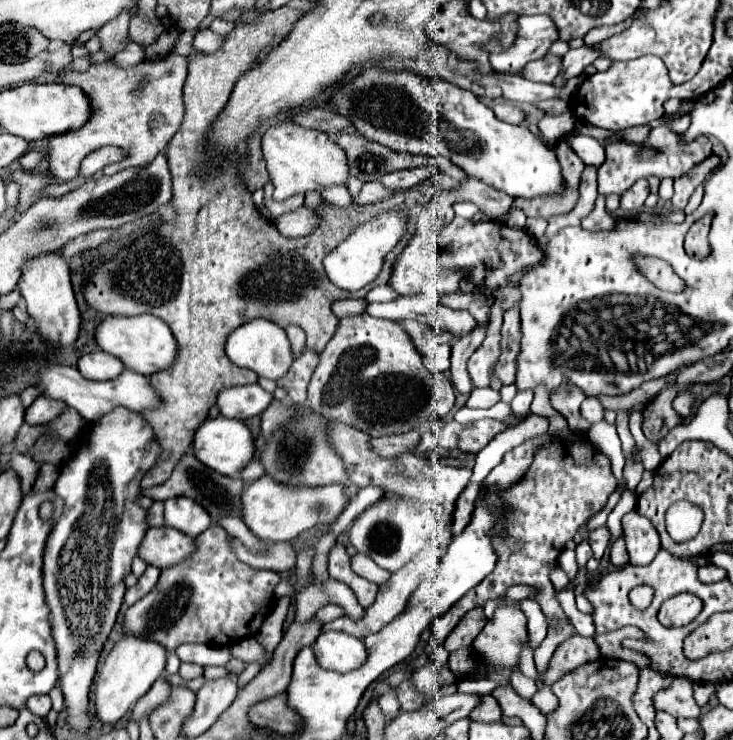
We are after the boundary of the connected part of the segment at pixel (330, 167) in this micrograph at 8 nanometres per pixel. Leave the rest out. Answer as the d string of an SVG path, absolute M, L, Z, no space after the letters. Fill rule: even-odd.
M282 122L266 130L262 138L262 152L266 168L274 184L274 198L286 200L294 194L322 192L328 186L346 186L348 182L348 158L342 148L330 140L328 134L302 128L294 122Z

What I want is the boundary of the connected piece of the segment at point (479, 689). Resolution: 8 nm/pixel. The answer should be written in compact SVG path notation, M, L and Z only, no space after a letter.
M463 680L458 685L458 692L465 694L490 694L499 684L492 680L470 681Z

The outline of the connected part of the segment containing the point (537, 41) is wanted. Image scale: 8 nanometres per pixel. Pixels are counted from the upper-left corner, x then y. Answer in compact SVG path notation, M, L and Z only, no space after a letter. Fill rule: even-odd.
M518 16L516 22L516 40L508 48L504 48L498 40L490 40L482 46L488 52L492 68L498 72L520 72L530 60L546 56L550 44L558 40L554 22L548 16Z

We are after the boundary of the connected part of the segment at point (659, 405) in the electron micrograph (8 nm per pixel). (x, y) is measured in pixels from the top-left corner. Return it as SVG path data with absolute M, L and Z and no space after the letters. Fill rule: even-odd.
M666 386L644 410L644 422L642 430L644 436L650 438L652 442L660 442L674 426L684 422L676 412L672 410L672 400L676 398L676 388Z

